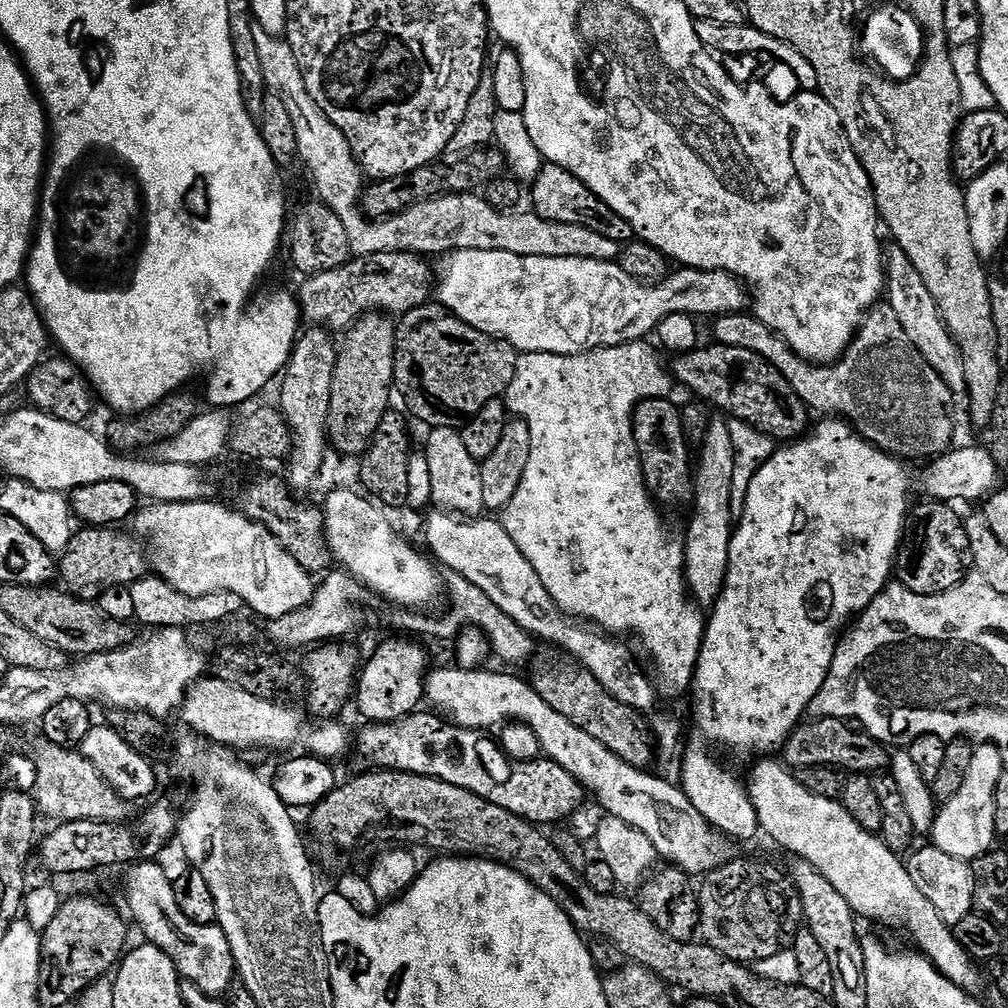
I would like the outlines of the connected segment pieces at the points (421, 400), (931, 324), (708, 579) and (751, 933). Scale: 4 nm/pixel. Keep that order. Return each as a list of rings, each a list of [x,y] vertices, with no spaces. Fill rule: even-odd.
[[[429,302],[421,306],[421,308],[415,308],[409,312],[403,313],[399,317],[396,324],[396,357],[394,358],[394,388],[397,393],[400,392],[405,396],[403,407],[407,409],[409,413],[413,412],[422,423],[428,424],[429,429],[433,428],[446,428],[449,427],[450,420],[448,416],[464,416],[463,418],[470,418],[474,414],[478,414],[478,410],[482,410],[482,406],[486,406],[486,402],[503,397],[504,391],[509,391],[512,388],[512,383],[516,377],[516,361],[518,359],[518,353],[516,349],[510,347],[505,340],[500,340],[496,336],[486,334],[482,330],[474,330],[474,326],[470,326],[466,322],[462,322],[457,316],[453,316],[443,304],[439,302]]]
[[[895,246],[889,248],[890,250],[887,249],[886,252],[886,303],[892,306],[895,313],[898,314],[898,320],[901,322],[902,328],[906,330],[906,334],[909,335],[915,351],[920,352],[922,358],[926,358],[926,362],[930,362],[930,366],[934,366],[934,370],[938,370],[942,382],[946,382],[946,386],[950,386],[953,394],[967,393],[966,370],[962,366],[960,348],[956,344],[956,339],[950,334],[933,296],[930,295],[930,290],[926,290],[926,282],[922,282],[922,274],[918,274],[918,270],[914,270],[914,262],[910,262],[910,258],[906,258],[906,254],[901,248]]]
[[[713,419],[698,452],[700,460],[698,456],[698,463],[694,468],[692,521],[688,524],[688,541],[683,541],[682,544],[684,578],[691,599],[697,605],[711,606],[715,604],[726,582],[730,542],[734,531],[734,518],[730,514],[730,489],[734,487],[734,442],[730,439],[727,419]]]
[[[729,859],[703,877],[704,885],[699,885],[698,888],[700,901],[698,932],[703,943],[726,954],[726,958],[736,960],[745,966],[752,966],[758,960],[765,960],[781,952],[780,931],[784,928],[784,911],[788,908],[788,896],[784,893],[784,876],[774,865],[763,864],[760,860],[736,859]]]

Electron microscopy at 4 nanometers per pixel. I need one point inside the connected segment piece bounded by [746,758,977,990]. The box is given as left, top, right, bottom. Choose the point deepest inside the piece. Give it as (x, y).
(875, 881)

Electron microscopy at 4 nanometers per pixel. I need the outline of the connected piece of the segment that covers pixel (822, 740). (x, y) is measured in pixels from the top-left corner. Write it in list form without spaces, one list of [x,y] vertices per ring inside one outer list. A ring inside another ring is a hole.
[[[833,716],[812,718],[801,723],[783,745],[783,752],[783,763],[792,770],[827,764],[829,768],[848,774],[877,774],[890,764],[890,752],[885,745],[849,721],[836,720]]]

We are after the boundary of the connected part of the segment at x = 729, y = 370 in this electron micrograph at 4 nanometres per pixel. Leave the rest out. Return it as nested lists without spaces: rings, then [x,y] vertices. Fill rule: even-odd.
[[[712,342],[709,348],[697,346],[691,352],[682,352],[670,364],[670,372],[675,383],[688,384],[692,376],[700,381],[693,386],[693,397],[707,402],[709,405],[717,404],[725,408],[731,419],[741,420],[754,426],[760,432],[765,432],[777,442],[792,442],[805,435],[804,414],[806,407],[803,399],[792,392],[790,382],[782,376],[766,358],[757,352],[745,348],[736,348],[732,344]]]

